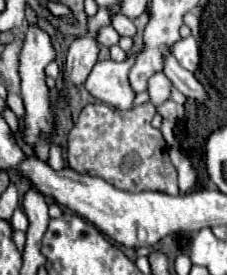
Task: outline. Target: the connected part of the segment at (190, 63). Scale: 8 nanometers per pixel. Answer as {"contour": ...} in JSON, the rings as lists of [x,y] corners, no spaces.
{"contour":[[[194,36],[178,40],[178,42],[174,44],[172,52],[174,52],[174,56],[178,58],[178,62],[180,62],[186,70],[194,72],[194,70],[198,68],[198,62],[200,62],[200,50],[198,50],[198,42],[196,42]]]}

